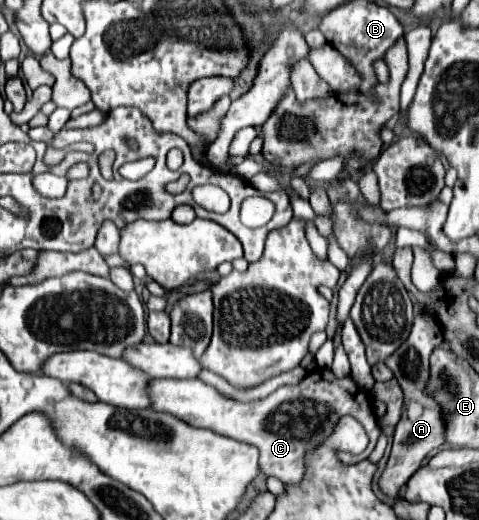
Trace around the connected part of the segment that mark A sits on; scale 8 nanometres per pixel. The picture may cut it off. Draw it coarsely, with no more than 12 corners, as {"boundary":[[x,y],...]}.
{"boundary":[[416,315],[408,339],[384,361],[404,391],[380,491],[402,483],[444,445],[440,407],[424,393],[432,319]]}

